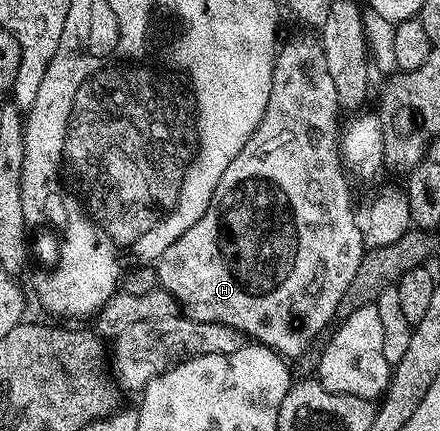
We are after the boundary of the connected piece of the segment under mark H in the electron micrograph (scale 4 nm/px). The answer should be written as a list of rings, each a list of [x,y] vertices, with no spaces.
[[[297,32],[289,41],[282,43],[277,50],[277,56],[273,59],[273,73],[271,74],[271,94],[267,98],[267,110],[263,114],[263,118],[259,122],[259,126],[255,130],[255,134],[251,134],[251,138],[247,138],[247,142],[243,146],[243,150],[239,150],[239,154],[235,154],[231,166],[227,166],[227,170],[223,170],[223,178],[219,178],[219,186],[215,186],[215,194],[211,194],[211,202],[207,206],[207,210],[203,214],[203,218],[199,218],[199,222],[195,222],[195,226],[191,226],[191,230],[187,230],[183,234],[179,234],[179,238],[175,238],[175,242],[171,242],[171,246],[167,246],[167,250],[163,250],[163,254],[155,261],[155,267],[158,274],[158,285],[165,288],[177,300],[178,309],[189,319],[195,322],[209,322],[211,324],[222,324],[223,326],[231,326],[235,331],[241,333],[242,336],[250,341],[258,344],[266,344],[273,352],[279,353],[286,358],[300,358],[310,351],[309,347],[313,344],[313,339],[324,330],[330,327],[329,322],[333,315],[338,315],[341,307],[341,299],[343,294],[347,294],[347,286],[351,286],[351,278],[355,278],[355,270],[359,270],[359,262],[365,257],[367,245],[365,242],[365,233],[362,225],[359,223],[359,216],[353,213],[353,206],[349,198],[349,186],[345,182],[347,177],[346,169],[341,163],[341,145],[339,143],[339,120],[337,124],[337,111],[339,105],[337,103],[337,95],[335,94],[335,82],[331,79],[331,73],[327,71],[327,57],[323,55],[323,46],[321,45],[320,35],[309,32]]]

